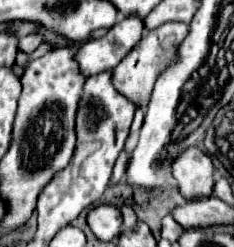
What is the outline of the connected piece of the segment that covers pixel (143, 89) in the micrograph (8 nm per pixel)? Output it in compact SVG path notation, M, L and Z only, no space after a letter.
M166 23L154 31L148 31L148 35L144 33L138 45L112 69L112 85L116 87L116 91L128 97L138 109L146 111L158 75L176 59L178 47L186 35L188 35L188 27L184 23Z

